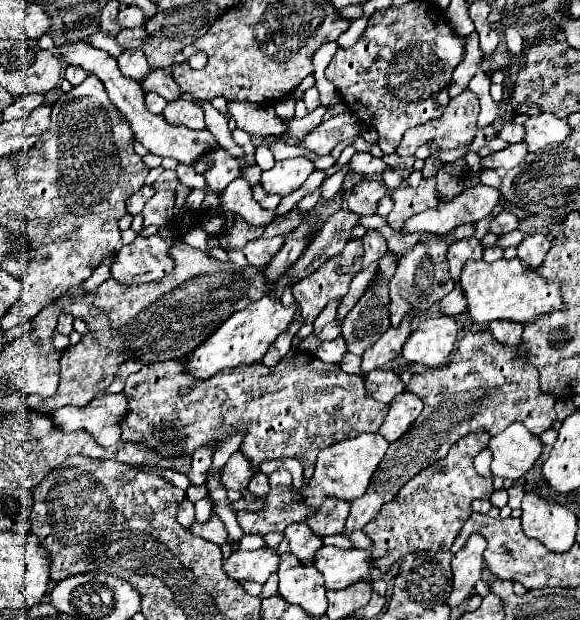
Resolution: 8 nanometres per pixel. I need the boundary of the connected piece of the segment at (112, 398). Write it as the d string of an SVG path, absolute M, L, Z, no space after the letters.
M99 393L85 407L61 407L49 415L57 429L65 433L85 431L91 433L101 447L119 443L119 421L127 411L127 397L123 393Z

